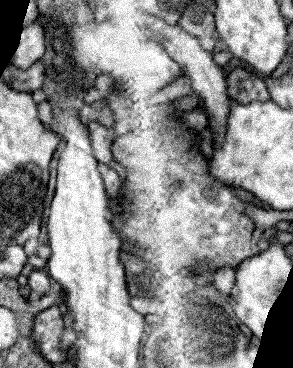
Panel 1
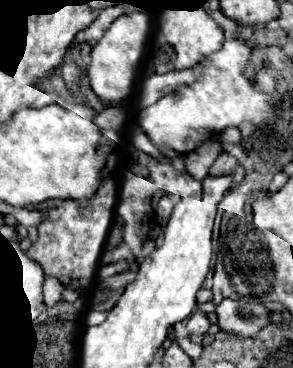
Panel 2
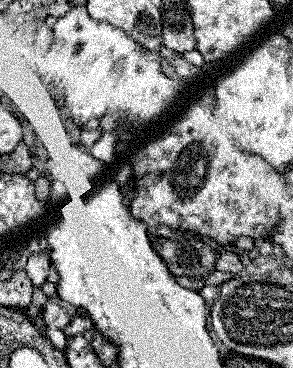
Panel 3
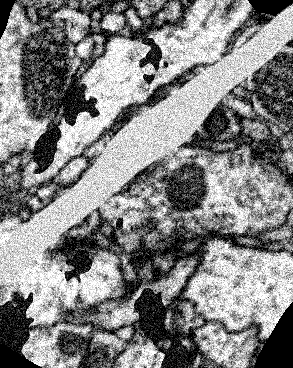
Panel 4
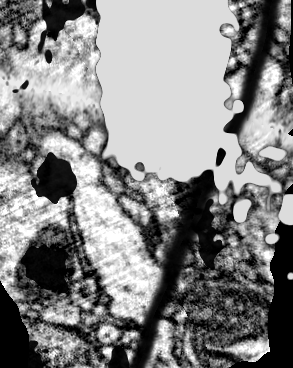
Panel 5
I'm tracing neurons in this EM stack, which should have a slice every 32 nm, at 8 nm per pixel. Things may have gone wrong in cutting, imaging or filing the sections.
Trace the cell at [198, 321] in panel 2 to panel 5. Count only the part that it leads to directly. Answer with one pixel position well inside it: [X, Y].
[107, 335]

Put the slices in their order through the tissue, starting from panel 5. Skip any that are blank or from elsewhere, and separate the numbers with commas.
5, 3, 4, 1, 2

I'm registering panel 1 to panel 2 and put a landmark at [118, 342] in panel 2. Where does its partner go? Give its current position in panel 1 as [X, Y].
[110, 321]

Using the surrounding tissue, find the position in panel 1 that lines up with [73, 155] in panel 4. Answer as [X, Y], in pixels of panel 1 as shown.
[90, 157]

